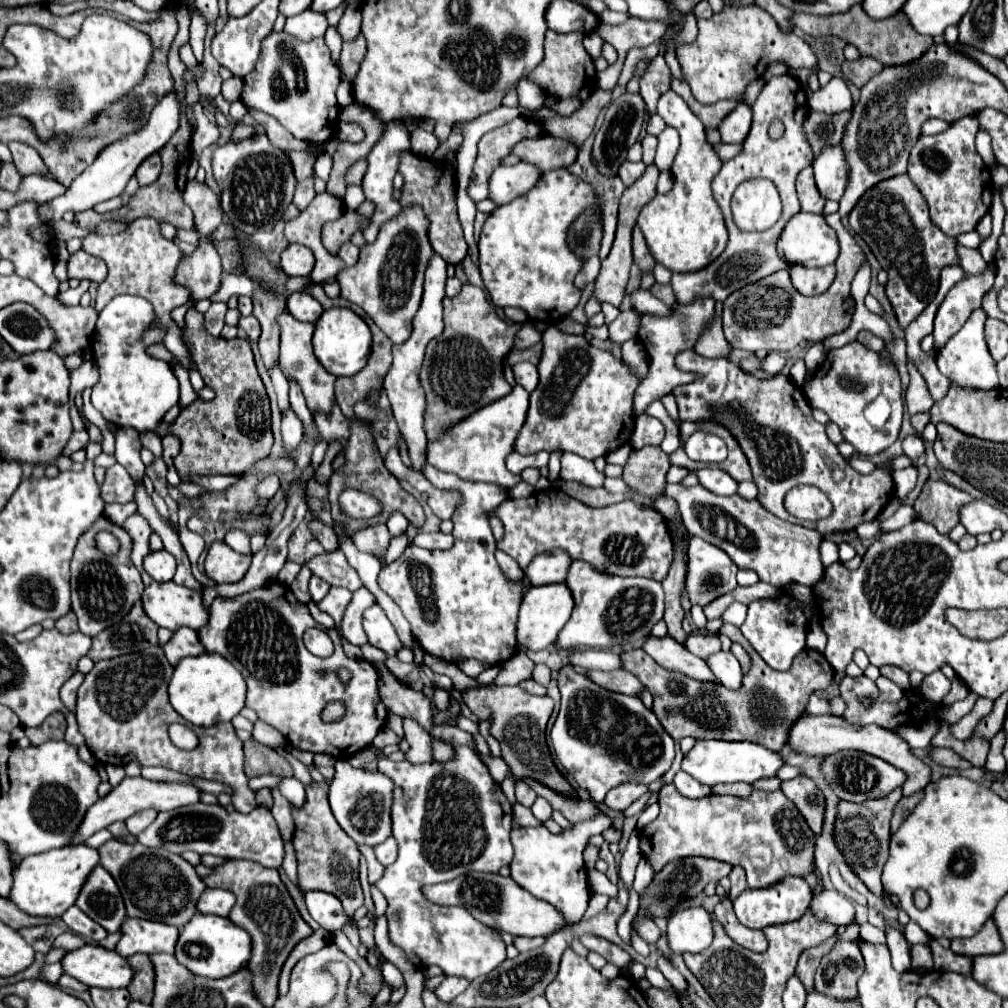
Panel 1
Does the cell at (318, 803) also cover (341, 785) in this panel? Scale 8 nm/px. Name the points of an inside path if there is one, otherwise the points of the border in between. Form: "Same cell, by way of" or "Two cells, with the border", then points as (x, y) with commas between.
Two cells, with the border (329, 782), (328, 798), (332, 814), (340, 828), (358, 845)

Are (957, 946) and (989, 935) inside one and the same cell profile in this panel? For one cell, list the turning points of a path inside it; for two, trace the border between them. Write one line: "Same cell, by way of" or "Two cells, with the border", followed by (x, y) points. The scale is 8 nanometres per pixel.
Same cell, by way of (973, 945)

